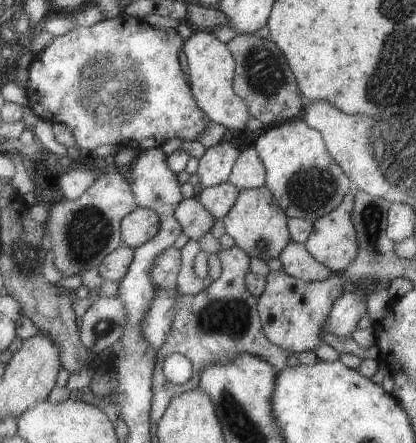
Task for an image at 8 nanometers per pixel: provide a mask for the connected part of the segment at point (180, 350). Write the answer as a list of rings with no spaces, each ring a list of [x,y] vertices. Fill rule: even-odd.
[[[236,245],[231,248],[221,248],[216,255],[221,262],[219,278],[213,280],[207,288],[203,288],[195,296],[179,296],[173,308],[169,334],[165,336],[165,342],[161,344],[156,354],[157,364],[153,372],[153,382],[151,382],[153,396],[149,410],[149,423],[157,423],[161,419],[165,408],[169,406],[169,400],[197,388],[201,370],[209,368],[211,364],[229,362],[235,356],[246,354],[265,360],[275,368],[275,373],[279,373],[285,368],[315,364],[318,360],[313,351],[290,353],[269,343],[262,332],[257,311],[257,298],[251,296],[245,287],[245,276],[249,272],[249,256]],[[171,353],[185,356],[192,364],[192,378],[183,385],[169,384],[163,377],[161,364]]]

